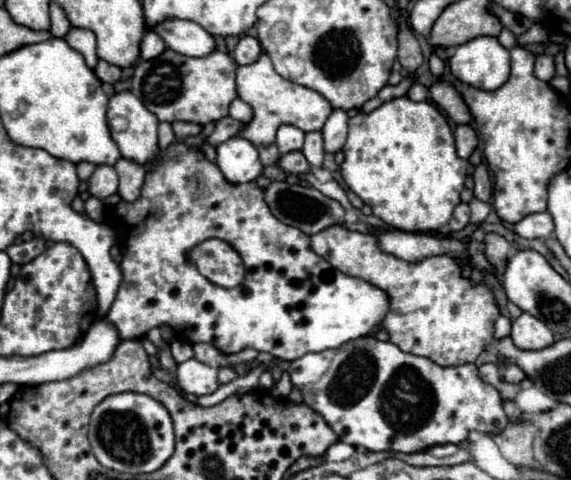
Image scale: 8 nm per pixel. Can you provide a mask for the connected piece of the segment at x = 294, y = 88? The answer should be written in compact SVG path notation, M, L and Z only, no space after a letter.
M262 53L256 63L238 67L236 75L238 75L236 77L238 97L244 99L254 109L254 119L240 133L236 133L236 137L244 137L252 141L254 145L274 143L276 129L280 125L296 125L302 131L320 131L328 115L332 113L332 105L326 97L320 97L320 93L280 77L276 69L272 67L272 61L268 59L266 53Z

